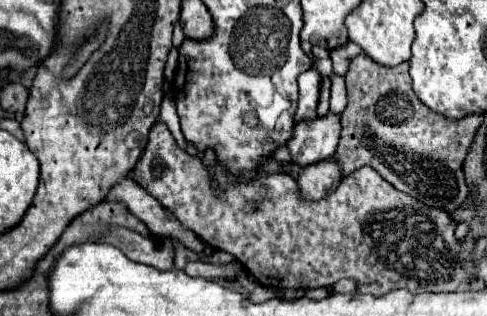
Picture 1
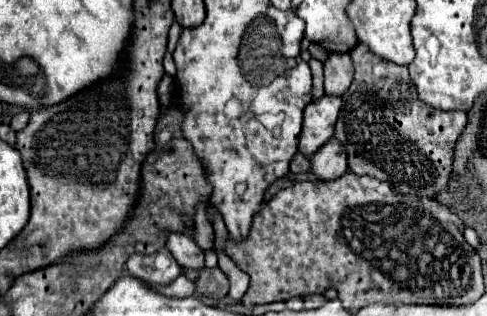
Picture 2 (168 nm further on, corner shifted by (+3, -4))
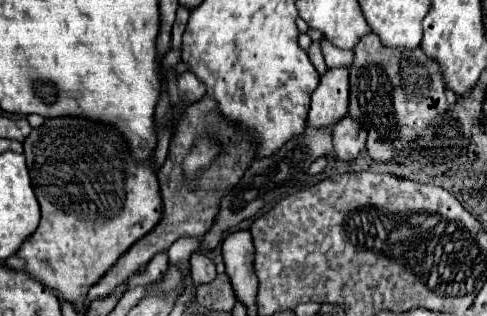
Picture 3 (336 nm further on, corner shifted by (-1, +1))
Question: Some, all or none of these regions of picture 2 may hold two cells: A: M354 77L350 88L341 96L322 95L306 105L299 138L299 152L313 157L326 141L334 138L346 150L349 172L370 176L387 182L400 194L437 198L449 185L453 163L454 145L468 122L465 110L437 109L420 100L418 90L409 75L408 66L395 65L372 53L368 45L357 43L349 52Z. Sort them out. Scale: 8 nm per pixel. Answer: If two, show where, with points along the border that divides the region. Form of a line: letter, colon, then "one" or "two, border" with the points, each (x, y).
A: two, border (341, 96), (341, 105), (334, 124), (334, 135)

